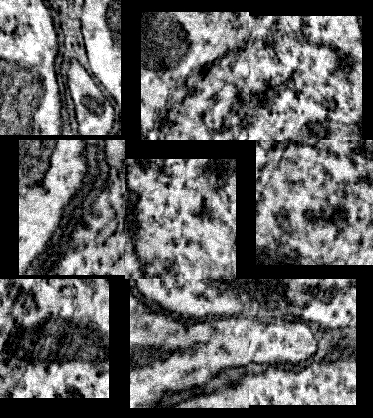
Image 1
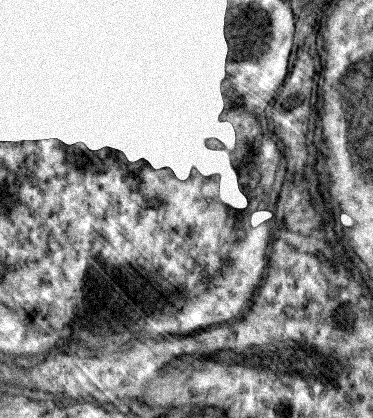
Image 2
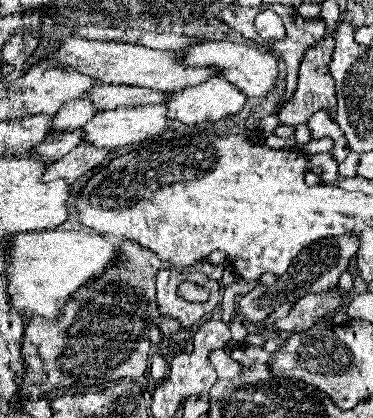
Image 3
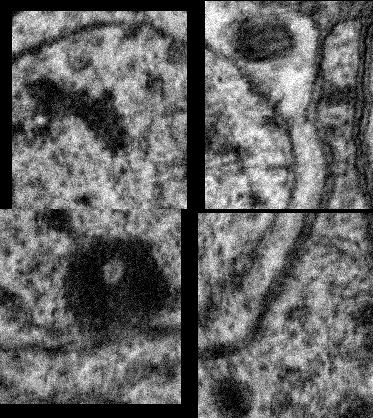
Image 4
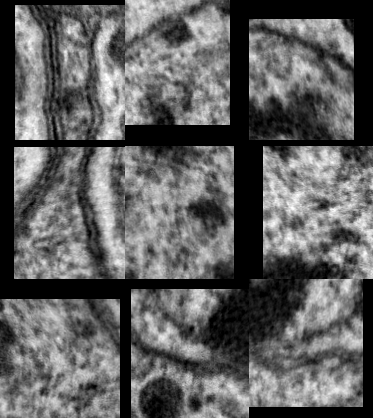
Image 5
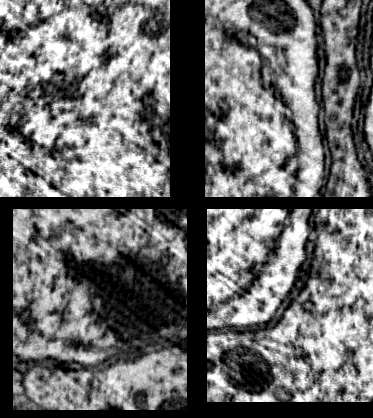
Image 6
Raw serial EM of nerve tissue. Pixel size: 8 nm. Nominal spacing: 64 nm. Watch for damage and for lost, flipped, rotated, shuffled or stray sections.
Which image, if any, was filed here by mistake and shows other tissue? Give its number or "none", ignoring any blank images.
3

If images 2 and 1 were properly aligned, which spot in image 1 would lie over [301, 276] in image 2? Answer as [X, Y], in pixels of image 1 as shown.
[89, 269]

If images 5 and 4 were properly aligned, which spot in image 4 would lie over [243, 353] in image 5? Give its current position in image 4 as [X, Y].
[130, 320]

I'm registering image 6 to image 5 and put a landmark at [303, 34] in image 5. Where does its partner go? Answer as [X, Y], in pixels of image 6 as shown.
[27, 16]

